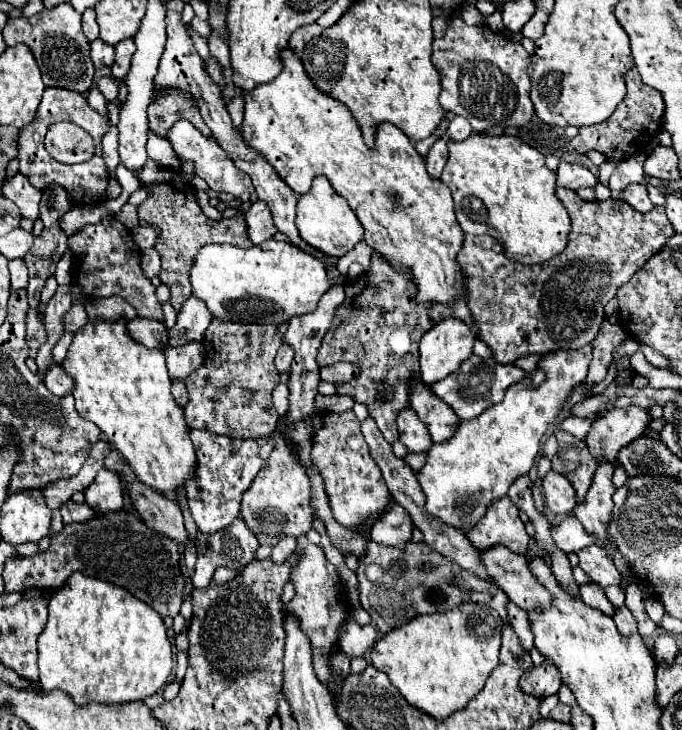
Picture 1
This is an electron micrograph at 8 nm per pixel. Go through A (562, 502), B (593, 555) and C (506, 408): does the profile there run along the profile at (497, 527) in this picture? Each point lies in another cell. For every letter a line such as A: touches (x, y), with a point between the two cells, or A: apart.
A: apart
B: apart
C: touches (485, 512)

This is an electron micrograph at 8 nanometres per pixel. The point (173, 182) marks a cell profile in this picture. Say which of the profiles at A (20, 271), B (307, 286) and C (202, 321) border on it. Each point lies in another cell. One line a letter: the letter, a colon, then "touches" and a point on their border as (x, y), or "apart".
A: apart
B: touches (197, 253)
C: touches (183, 303)

